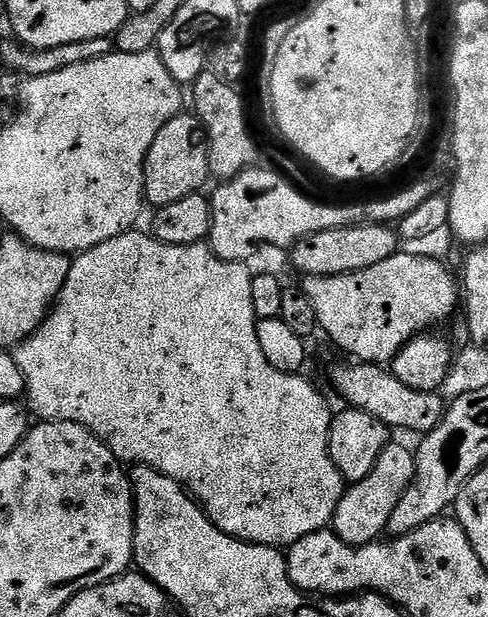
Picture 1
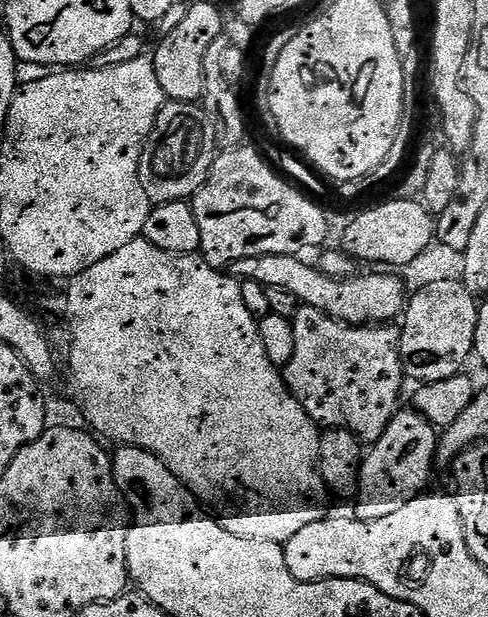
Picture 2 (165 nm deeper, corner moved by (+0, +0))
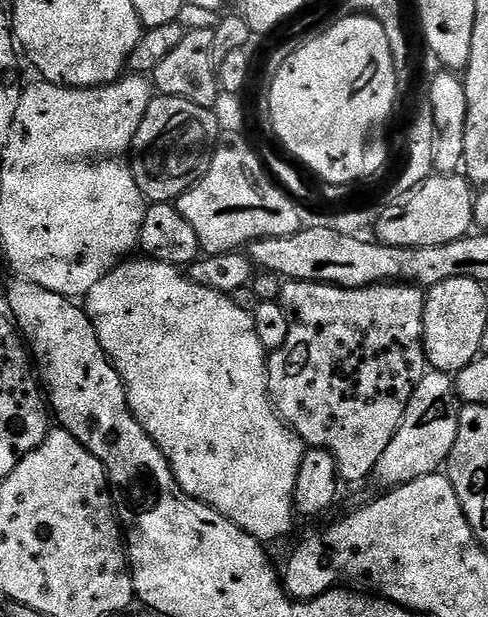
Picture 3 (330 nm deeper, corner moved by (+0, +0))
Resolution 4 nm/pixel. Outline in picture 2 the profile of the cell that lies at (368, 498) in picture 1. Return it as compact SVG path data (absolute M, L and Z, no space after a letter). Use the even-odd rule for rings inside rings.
M397 411L396 417L386 426L382 438L378 438L363 457L358 481L360 501L354 509L355 515L361 520L386 518L386 514L394 514L394 510L406 506L406 502L421 495L429 487L432 464L437 463L438 432L420 412L404 411Z

